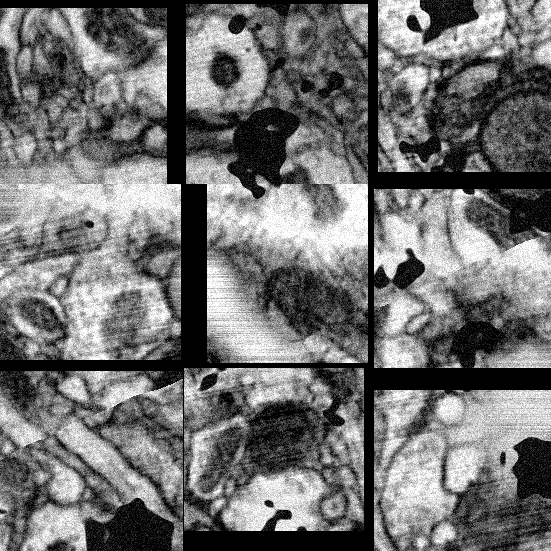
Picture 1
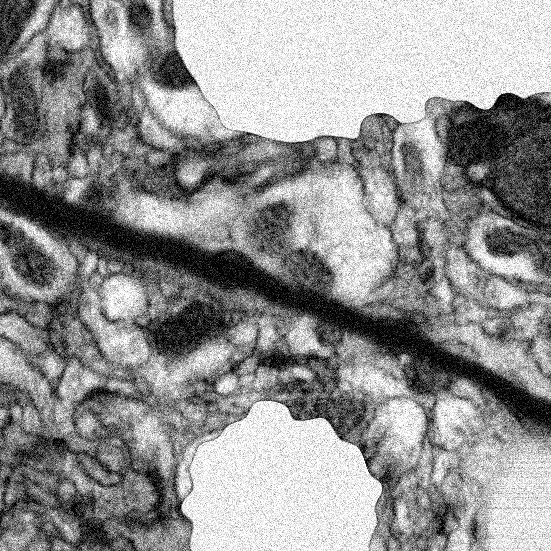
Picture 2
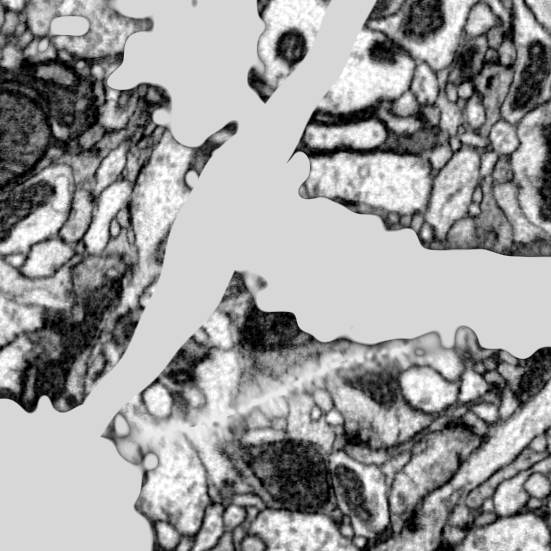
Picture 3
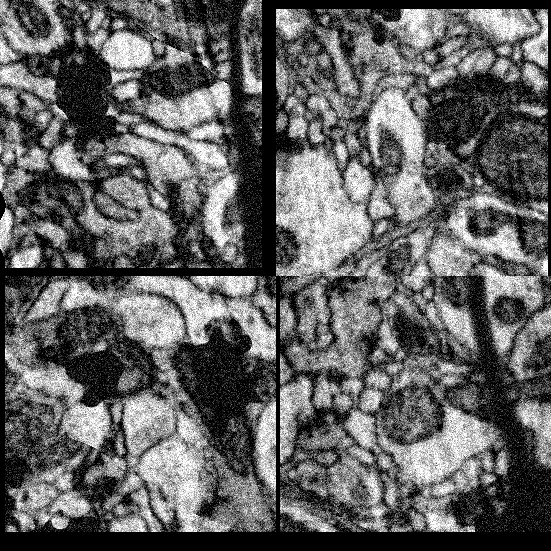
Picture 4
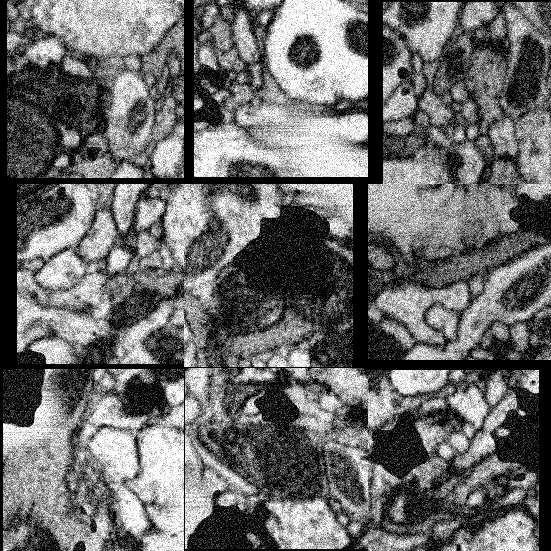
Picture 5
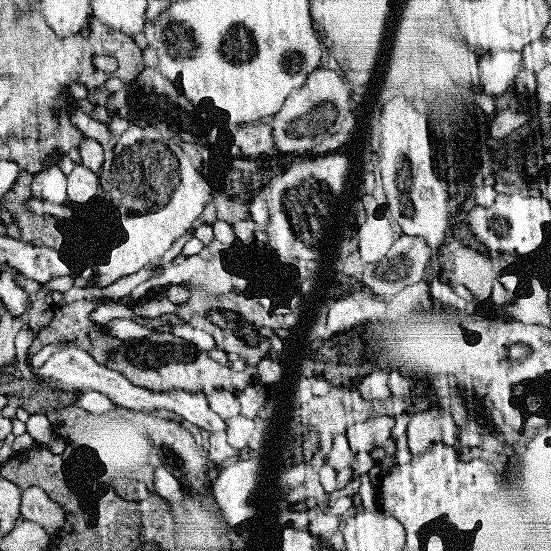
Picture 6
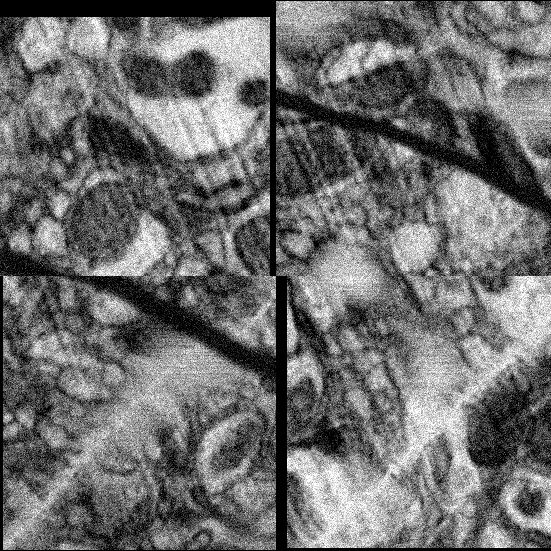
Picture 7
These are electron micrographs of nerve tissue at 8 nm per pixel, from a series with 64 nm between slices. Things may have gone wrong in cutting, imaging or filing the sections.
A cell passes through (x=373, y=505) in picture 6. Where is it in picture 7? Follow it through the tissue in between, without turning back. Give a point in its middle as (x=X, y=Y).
(x=413, y=212)

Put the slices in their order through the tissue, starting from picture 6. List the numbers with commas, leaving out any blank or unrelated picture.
6, 7, 4, 2, 5, 3, 1

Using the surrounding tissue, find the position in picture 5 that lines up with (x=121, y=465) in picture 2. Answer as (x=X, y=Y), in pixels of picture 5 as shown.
(x=422, y=480)

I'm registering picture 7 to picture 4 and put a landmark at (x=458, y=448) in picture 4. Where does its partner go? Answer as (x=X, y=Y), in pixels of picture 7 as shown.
(x=143, y=254)

